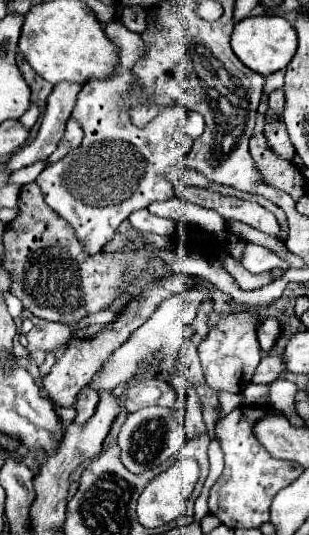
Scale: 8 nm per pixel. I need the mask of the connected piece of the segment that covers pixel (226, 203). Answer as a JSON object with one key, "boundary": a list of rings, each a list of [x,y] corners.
{"boundary":[[[176,188],[176,196],[198,204],[202,208],[214,210],[218,212],[224,220],[236,220],[236,222],[244,222],[264,234],[276,236],[276,232],[280,232],[280,226],[274,218],[272,212],[264,210],[262,206],[254,204],[254,202],[246,202],[246,200],[238,200],[238,198],[230,198],[230,196],[222,196],[218,192],[210,192],[210,190],[200,190],[200,188]]]}

